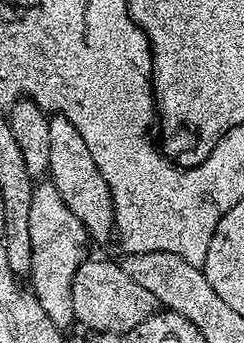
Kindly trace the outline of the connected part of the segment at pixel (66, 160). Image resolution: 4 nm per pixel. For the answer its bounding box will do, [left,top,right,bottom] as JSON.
[48,115,115,242]

